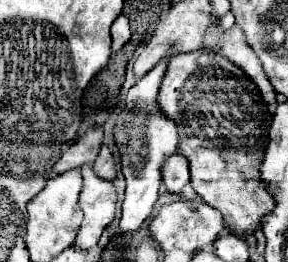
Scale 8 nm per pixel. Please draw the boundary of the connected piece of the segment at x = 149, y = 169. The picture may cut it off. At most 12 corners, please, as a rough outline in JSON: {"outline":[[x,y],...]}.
{"outline":[[169,55],[129,89],[113,135],[127,183],[119,223],[139,229],[177,153],[157,91]]}

